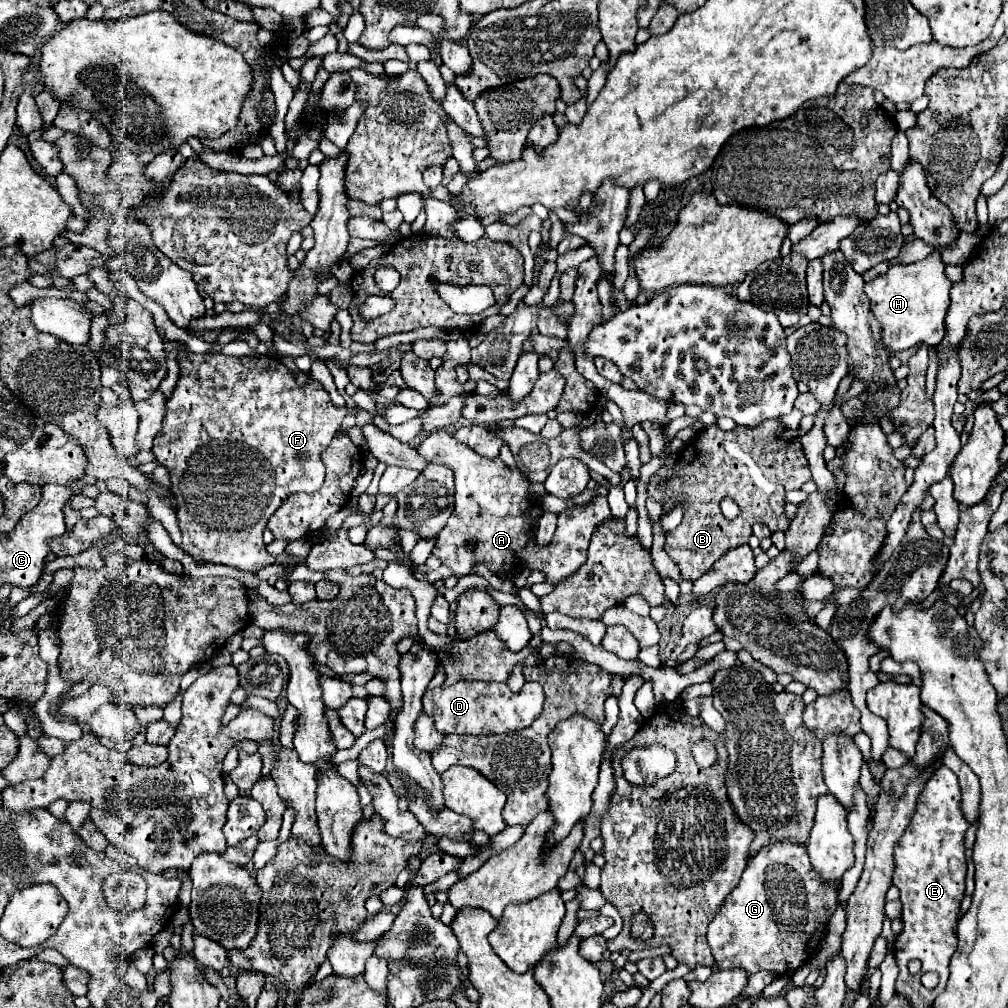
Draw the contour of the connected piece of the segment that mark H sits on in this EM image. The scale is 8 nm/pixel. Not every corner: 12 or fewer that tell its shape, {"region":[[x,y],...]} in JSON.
{"region":[[938,252],[866,282],[892,352],[944,338]]}

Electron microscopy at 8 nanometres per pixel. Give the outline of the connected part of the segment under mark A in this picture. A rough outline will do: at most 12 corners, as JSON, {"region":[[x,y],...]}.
{"region":[[444,430],[418,446],[456,476],[434,556],[454,578],[526,564],[548,582],[588,558],[608,500],[559,513],[540,546],[530,482]]}

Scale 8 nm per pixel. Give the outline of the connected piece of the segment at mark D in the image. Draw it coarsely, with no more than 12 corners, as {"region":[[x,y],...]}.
{"region":[[456,682],[428,690],[442,734],[506,734],[540,716],[544,690],[526,682]]}

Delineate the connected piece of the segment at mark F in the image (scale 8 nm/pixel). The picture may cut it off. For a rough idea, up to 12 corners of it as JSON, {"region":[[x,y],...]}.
{"region":[[178,348],[154,440],[182,550],[256,572],[350,410]]}

